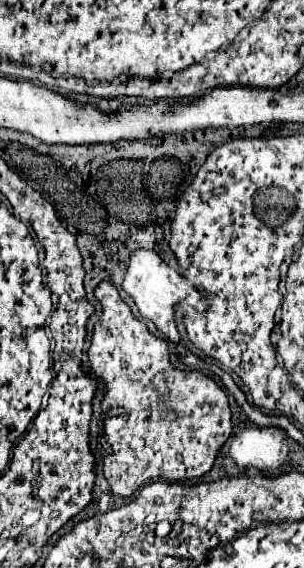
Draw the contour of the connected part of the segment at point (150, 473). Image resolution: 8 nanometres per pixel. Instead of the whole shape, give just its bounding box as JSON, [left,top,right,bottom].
[88,278,232,498]

